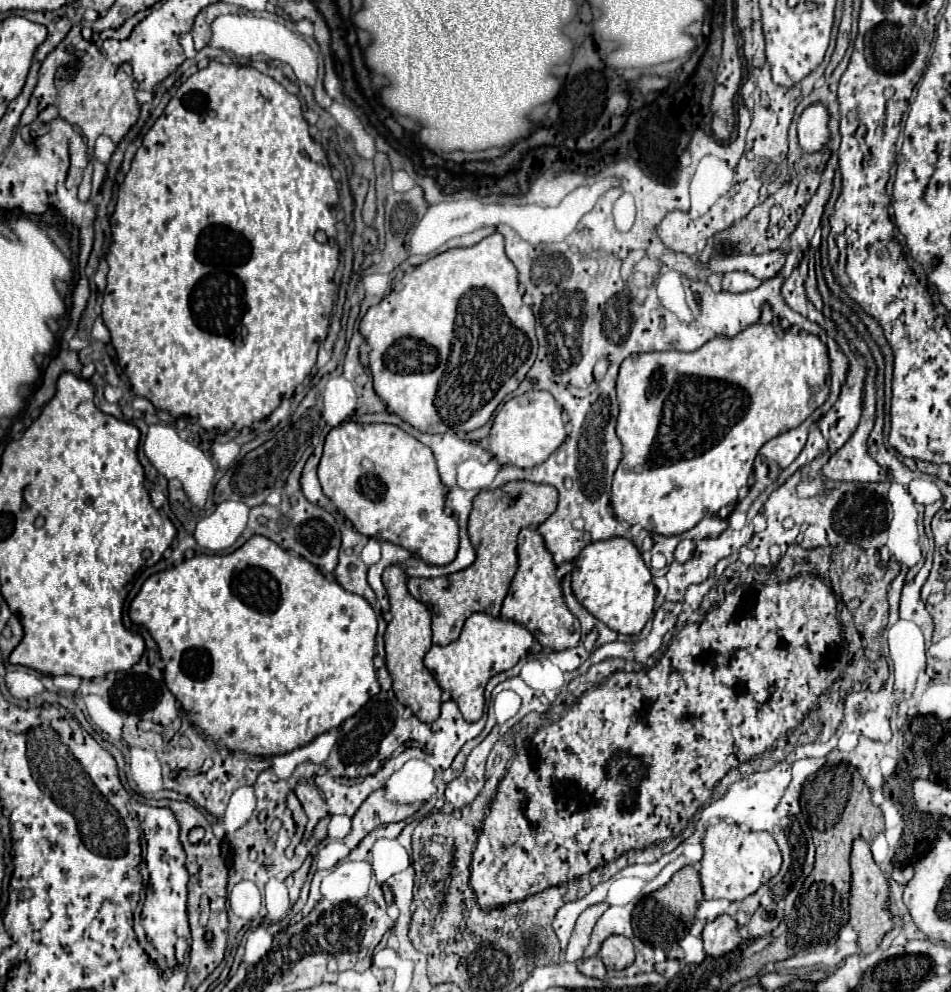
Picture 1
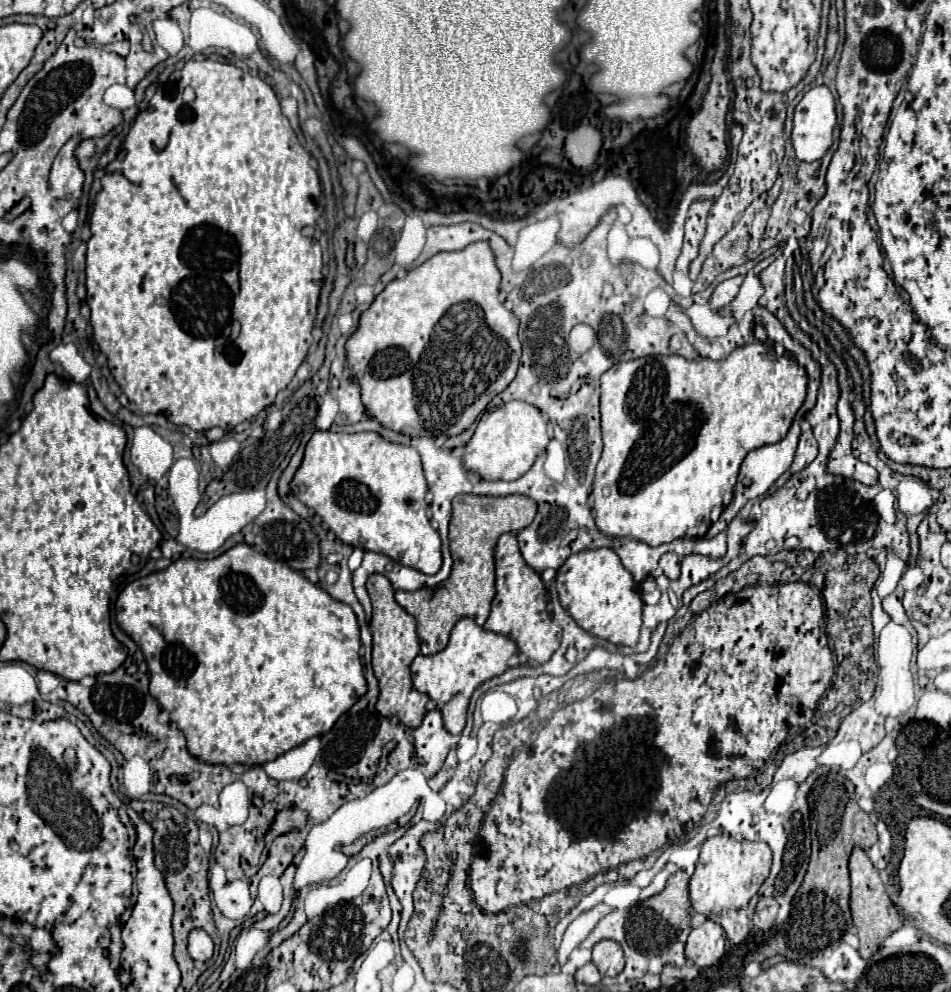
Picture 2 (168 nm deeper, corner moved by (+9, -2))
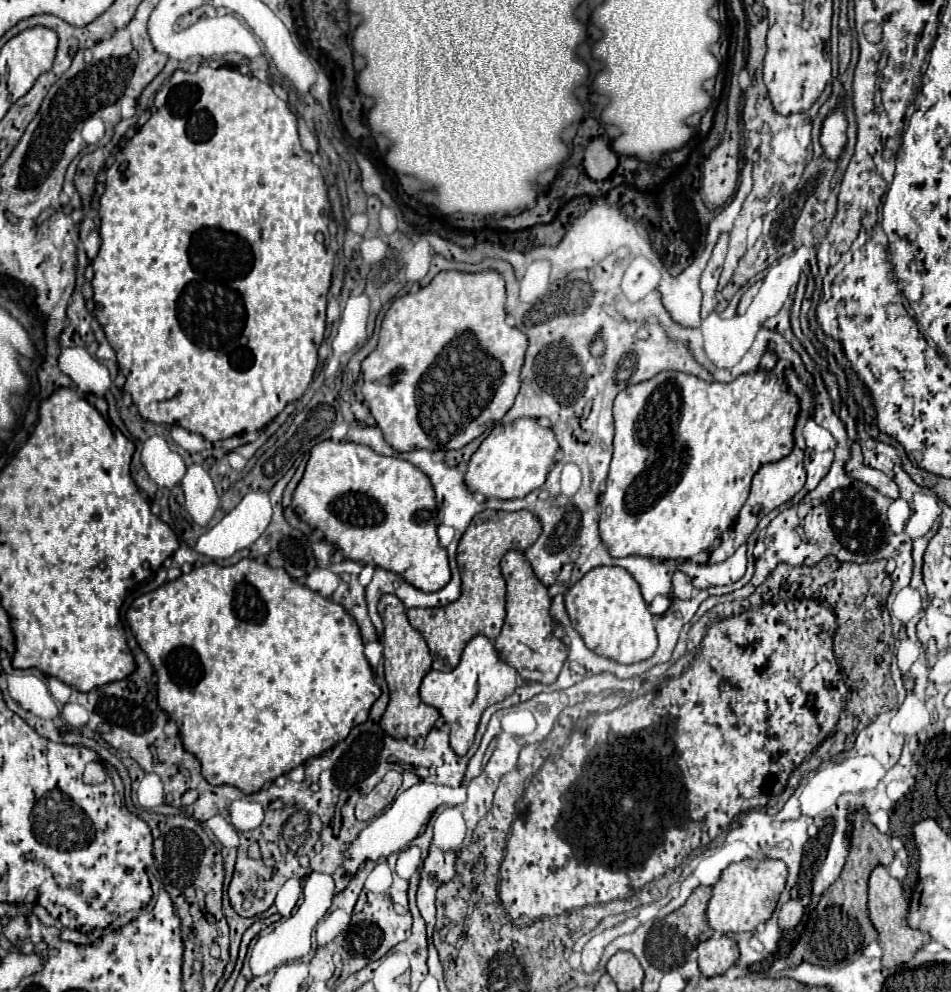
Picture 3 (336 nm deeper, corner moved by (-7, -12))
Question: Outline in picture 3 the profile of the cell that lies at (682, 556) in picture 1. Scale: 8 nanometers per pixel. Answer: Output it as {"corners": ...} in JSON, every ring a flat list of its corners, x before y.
{"corners":[[676,571,672,577,672,595,678,599,690,599,692,597,692,581,688,581,688,575,682,571]]}

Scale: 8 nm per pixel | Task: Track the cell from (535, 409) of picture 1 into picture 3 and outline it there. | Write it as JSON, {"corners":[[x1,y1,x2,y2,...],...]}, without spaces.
{"corners":[[520,417,510,425,496,423,490,435,482,441,472,455,466,471,466,485,470,491,478,491,484,497,518,499,544,485,548,471,554,465,554,455,560,449,552,429,542,427,532,417]]}

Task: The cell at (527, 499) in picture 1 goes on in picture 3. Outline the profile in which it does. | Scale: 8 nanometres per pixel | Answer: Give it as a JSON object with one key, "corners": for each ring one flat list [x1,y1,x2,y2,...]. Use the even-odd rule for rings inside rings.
{"corners":[[480,511,472,523,468,525,466,533,460,539,458,545,458,567,462,573,462,595,446,605,446,607,434,607,434,609,410,609,408,619,412,627,416,627,432,653,432,669,438,671,452,671,462,655,464,645,474,635,486,635,490,641,494,641,500,635,500,629,504,625,506,617,506,581,500,571,500,559,510,551,519,549,525,551,540,537,542,525,540,519,532,511],[476,521,482,521,476,525]]}

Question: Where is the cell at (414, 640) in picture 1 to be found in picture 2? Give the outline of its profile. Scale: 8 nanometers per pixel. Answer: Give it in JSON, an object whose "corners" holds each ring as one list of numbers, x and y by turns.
{"corners":[[376,573,368,579,368,595,372,601,372,621,370,621,370,631,372,631,372,667,374,675,378,679,380,695,376,703,376,711,390,719,398,721,406,727,420,727,424,719,424,705,428,697,424,693,418,693,412,687,412,677,410,677,410,663,412,659,420,653,420,639,416,635,416,621,412,615,408,615,394,599,394,589,390,581]]}

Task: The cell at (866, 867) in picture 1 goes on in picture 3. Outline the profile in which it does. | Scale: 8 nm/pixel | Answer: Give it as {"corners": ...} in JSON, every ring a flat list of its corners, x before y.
{"corners":[[884,865,874,867,874,871,870,875,870,881,868,881,868,909,870,909,870,921,878,931,878,943,884,951,884,957,882,957,884,967,896,967,896,965,902,965,902,963,910,961,914,957,914,953,924,943,928,943,928,939,930,939,928,933,908,927,908,923,906,923,908,903,904,899,902,885,900,885,898,879,890,877,890,873]]}

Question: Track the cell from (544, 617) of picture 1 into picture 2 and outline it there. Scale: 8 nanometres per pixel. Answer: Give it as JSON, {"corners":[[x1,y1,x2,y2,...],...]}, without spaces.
{"corners":[[512,533,500,535,494,549,494,561,496,561,496,595,492,601,490,617,484,623,484,629,510,637,516,643,518,651,526,655,528,665,540,667,560,647,562,637,560,625,556,625,548,615,544,583,540,575,532,571,532,567,528,567,526,561,522,559,516,535]]}

